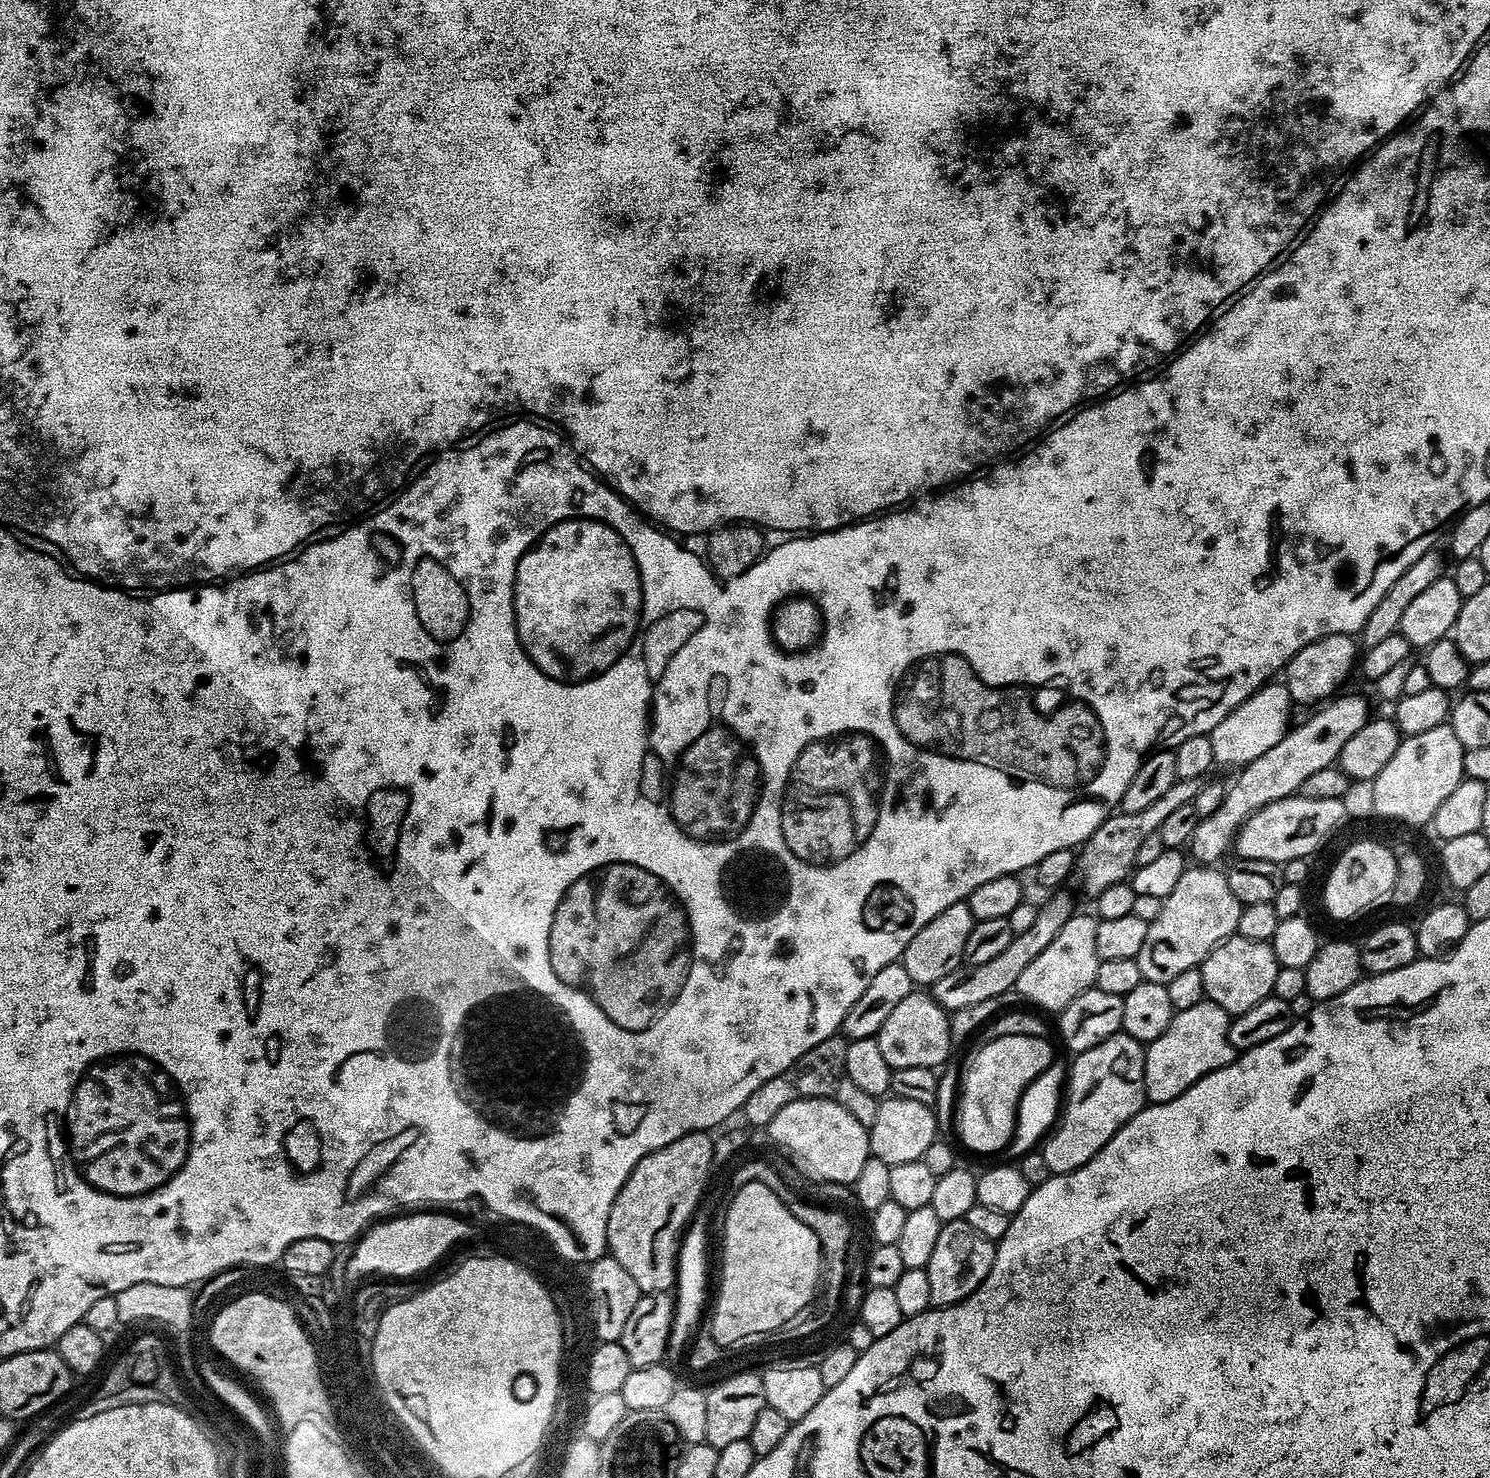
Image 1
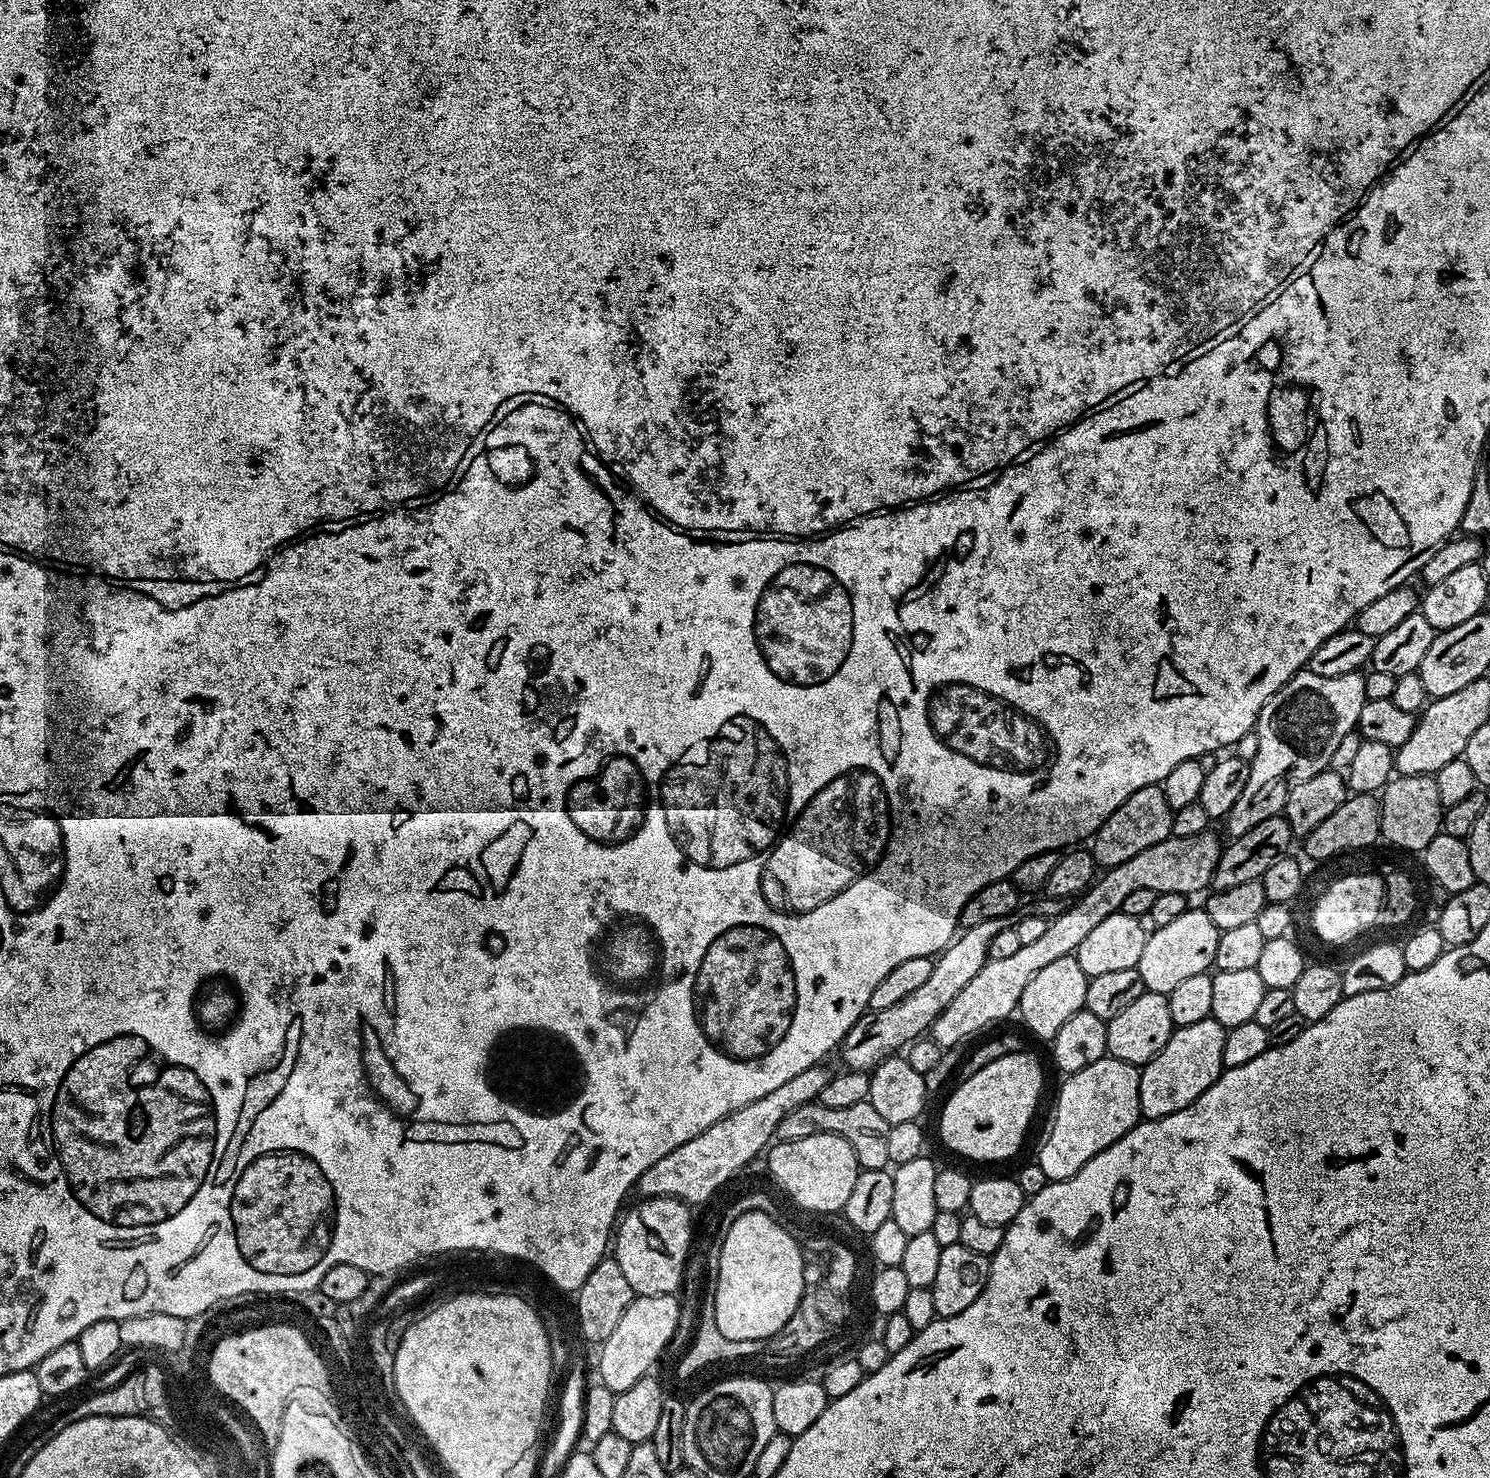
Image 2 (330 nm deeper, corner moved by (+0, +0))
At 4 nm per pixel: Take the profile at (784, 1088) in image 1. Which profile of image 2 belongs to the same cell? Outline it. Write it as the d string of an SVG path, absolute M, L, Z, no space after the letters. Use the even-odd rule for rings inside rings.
M869 1100L857 1102L854 1106L841 1106L831 1109L830 1106L822 1106L819 1102L813 1102L806 1106L798 1106L798 1110L790 1110L782 1122L778 1122L778 1130L775 1134L777 1141L797 1140L806 1138L810 1134L838 1134L854 1146L854 1154L858 1158L861 1169L878 1170L887 1169L890 1164L889 1139L892 1125L874 1110Z

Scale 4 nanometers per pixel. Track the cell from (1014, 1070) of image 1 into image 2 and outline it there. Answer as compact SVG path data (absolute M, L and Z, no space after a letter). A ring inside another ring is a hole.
M1027 1050L1006 1054L973 1076L965 1076L940 1112L940 1136L952 1152L968 1160L1008 1160L1024 1144L1032 1115L1040 1104L1044 1068Z

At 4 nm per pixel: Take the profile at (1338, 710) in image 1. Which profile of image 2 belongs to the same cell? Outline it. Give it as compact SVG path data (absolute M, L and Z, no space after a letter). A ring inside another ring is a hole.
M1211 831L1190 838L1171 835L1167 840L1158 842L1158 846L1150 846L1150 850L1134 854L1130 862L1122 862L1122 866L1107 869L1079 899L1069 903L1064 911L1048 920L1046 931L1037 940L1027 946L1020 946L1013 956L988 959L982 970L978 970L973 980L960 991L958 998L954 998L954 1002L950 1002L950 1006L938 1014L930 1029L931 1040L939 1044L941 1049L954 1048L963 1045L963 1040L978 1035L983 1028L1006 1019L1011 1012L1013 1015L1020 1007L1022 990L1026 990L1030 978L1034 978L1038 970L1055 962L1057 958L1073 955L1076 947L1089 936L1090 930L1094 930L1102 918L1120 911L1122 898L1134 890L1154 890L1158 894L1173 892L1191 897L1192 892L1200 892L1204 887L1207 889L1212 883L1212 875L1222 851L1219 838L1212 835Z

